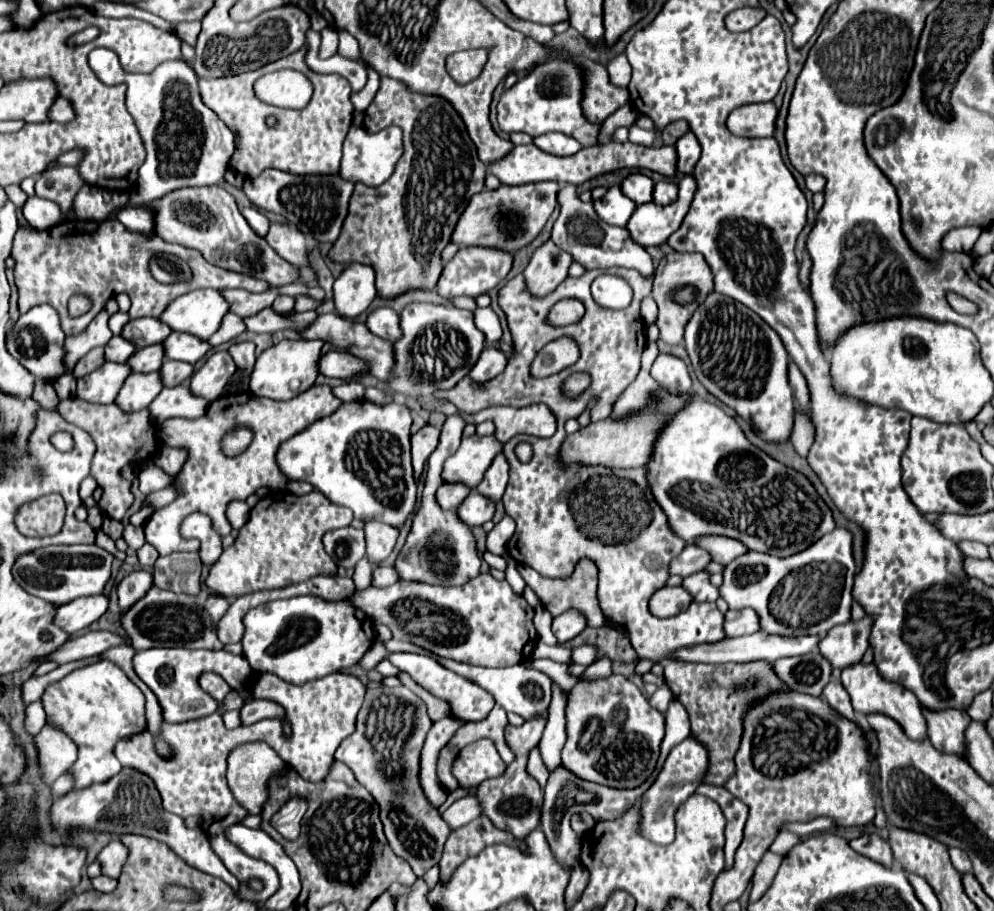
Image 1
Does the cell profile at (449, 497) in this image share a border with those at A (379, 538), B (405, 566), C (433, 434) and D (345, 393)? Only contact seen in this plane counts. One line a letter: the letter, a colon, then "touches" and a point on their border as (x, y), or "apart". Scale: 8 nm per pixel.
A: apart
B: touches (439, 503)
C: apart
D: apart

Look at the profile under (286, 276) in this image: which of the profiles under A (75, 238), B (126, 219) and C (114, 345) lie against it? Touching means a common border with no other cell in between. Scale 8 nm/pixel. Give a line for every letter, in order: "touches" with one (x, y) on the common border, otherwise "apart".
A: touches (209, 261)
B: touches (154, 216)
C: apart

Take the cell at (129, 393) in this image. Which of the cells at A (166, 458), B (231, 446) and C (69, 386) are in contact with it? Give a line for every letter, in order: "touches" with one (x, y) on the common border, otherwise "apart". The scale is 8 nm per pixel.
A: apart
B: apart
C: apart

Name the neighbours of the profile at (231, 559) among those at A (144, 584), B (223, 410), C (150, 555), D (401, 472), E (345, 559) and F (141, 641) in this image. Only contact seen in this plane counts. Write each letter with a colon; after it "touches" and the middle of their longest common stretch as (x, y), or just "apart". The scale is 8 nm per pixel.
A: apart
B: touches (278, 489)
C: apart
D: touches (335, 503)
E: touches (324, 546)
F: touches (220, 595)

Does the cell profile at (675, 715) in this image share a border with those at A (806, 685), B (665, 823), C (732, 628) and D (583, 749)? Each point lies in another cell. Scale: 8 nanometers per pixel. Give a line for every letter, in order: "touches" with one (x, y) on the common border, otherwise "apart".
A: apart
B: touches (677, 744)
C: apart
D: touches (664, 728)

